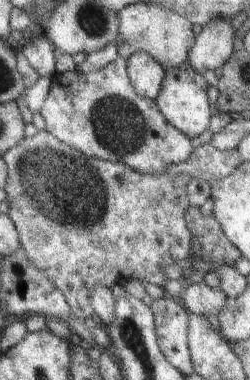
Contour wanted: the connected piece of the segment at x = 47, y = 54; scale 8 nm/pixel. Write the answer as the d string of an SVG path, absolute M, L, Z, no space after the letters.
M34 36L28 40L20 51L24 53L31 66L41 77L57 77L56 73L56 54L52 42L45 36Z

